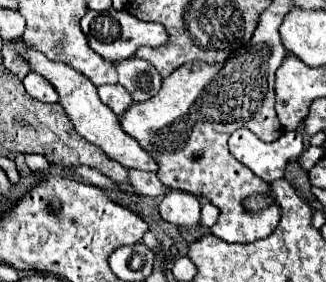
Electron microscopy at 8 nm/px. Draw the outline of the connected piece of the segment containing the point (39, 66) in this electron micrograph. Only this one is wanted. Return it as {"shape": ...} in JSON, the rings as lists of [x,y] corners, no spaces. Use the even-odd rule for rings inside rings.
{"shape":[[[16,39],[16,51],[20,55],[24,55],[32,67],[32,71],[40,73],[42,77],[46,77],[54,87],[56,91],[60,93],[60,105],[64,107],[66,115],[72,119],[76,131],[90,143],[98,145],[108,157],[112,157],[114,161],[118,161],[120,165],[124,165],[126,169],[140,169],[140,171],[154,171],[156,173],[156,161],[136,143],[136,139],[128,133],[124,133],[122,125],[120,125],[120,119],[116,117],[114,111],[110,111],[98,97],[96,93],[96,85],[86,77],[82,75],[80,71],[68,67],[68,65],[62,65],[62,63],[54,63],[54,61],[48,61],[42,53],[36,53],[34,49],[28,49],[22,39]]]}

